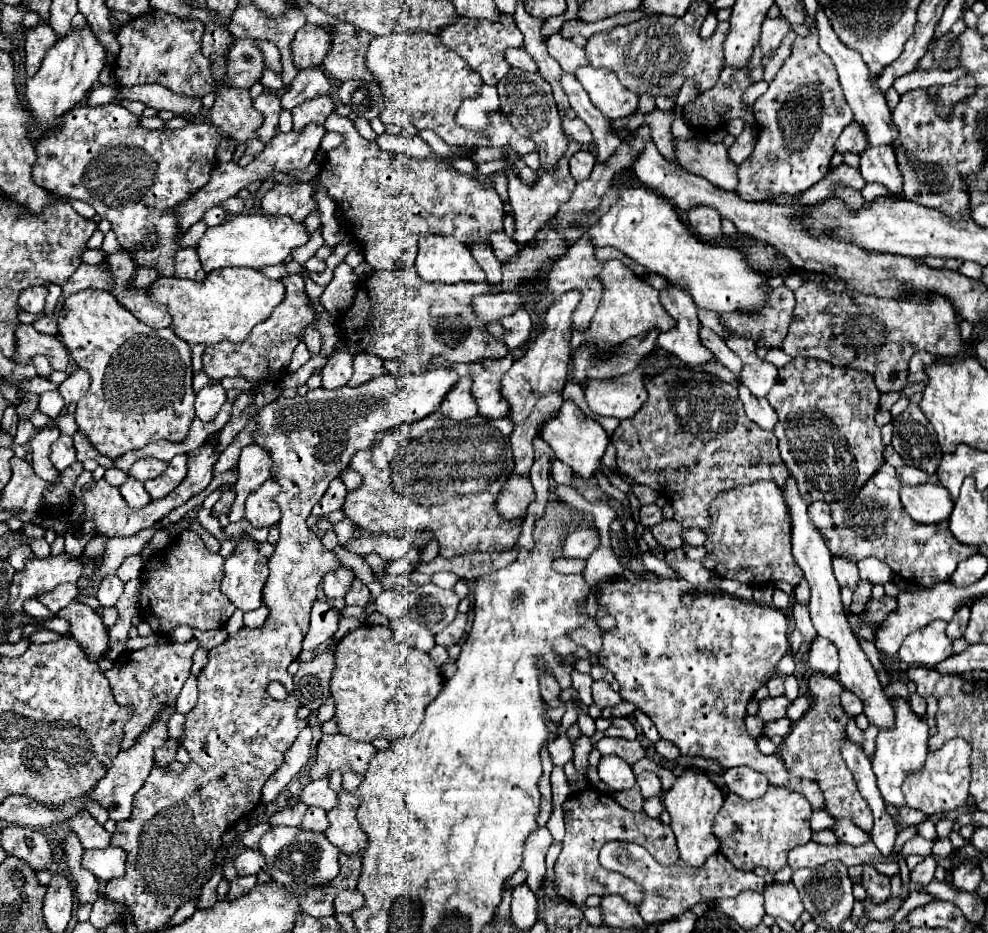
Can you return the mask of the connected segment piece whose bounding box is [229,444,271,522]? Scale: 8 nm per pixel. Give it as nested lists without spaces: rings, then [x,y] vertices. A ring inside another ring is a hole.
[[[245,446],[239,458],[239,480],[235,484],[237,498],[231,506],[229,520],[239,522],[245,518],[245,498],[255,492],[265,480],[271,478],[271,456],[259,446]]]

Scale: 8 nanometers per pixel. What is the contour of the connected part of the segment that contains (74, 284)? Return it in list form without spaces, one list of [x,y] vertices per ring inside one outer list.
[[[81,264],[77,268],[77,272],[61,286],[61,296],[57,306],[63,308],[65,296],[73,294],[73,292],[81,292],[85,288],[97,288],[97,290],[107,290],[113,284],[111,280],[111,270],[107,266],[89,266],[89,264]]]

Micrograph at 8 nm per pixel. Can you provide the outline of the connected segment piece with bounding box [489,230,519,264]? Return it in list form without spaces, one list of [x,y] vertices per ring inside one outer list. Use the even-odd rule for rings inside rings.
[[[505,230],[497,232],[497,236],[493,236],[493,240],[489,240],[489,244],[491,244],[497,260],[503,262],[503,264],[509,262],[517,254],[517,250],[519,250],[519,244],[511,236],[507,236]]]

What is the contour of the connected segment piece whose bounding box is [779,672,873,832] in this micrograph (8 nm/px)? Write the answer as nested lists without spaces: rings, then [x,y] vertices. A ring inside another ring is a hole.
[[[815,672],[809,678],[809,692],[813,698],[813,706],[803,714],[801,720],[797,720],[791,728],[791,732],[783,738],[779,746],[779,756],[783,758],[785,766],[793,776],[807,778],[819,784],[827,812],[833,818],[849,818],[853,820],[861,830],[871,832],[873,828],[873,814],[869,812],[869,806],[865,800],[861,800],[861,794],[857,792],[857,784],[853,780],[853,774],[849,772],[847,764],[843,762],[843,756],[839,752],[839,742],[845,738],[845,726],[849,716],[843,712],[839,704],[839,696],[843,692],[843,686],[829,676],[821,676]]]

